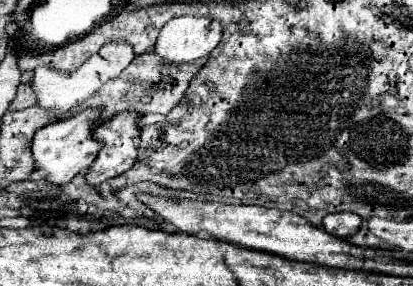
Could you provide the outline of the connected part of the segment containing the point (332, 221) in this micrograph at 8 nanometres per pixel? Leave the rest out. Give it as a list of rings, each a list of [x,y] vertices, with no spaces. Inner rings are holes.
[[[331,213],[323,219],[323,229],[335,237],[347,239],[361,227],[361,217],[355,213]]]

